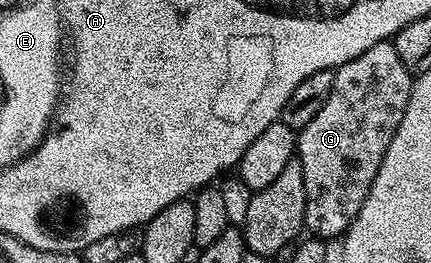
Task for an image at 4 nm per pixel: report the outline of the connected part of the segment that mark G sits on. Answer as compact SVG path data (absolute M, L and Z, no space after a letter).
M391 41L365 49L361 57L353 57L353 61L334 68L334 72L333 89L329 89L325 105L321 105L317 117L313 117L313 121L309 121L309 125L301 128L297 135L297 157L301 161L301 173L305 173L303 226L314 238L324 241L338 240L346 235L357 213L361 213L373 177L377 177L377 169L381 169L385 149L389 149L389 141L393 141L393 133L397 133L401 117L405 117L405 105L409 105L413 82L412 72L401 65L401 57L397 57L397 49Z

